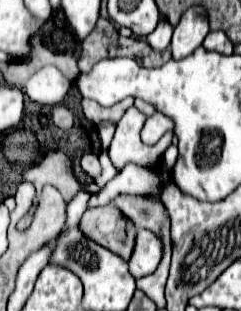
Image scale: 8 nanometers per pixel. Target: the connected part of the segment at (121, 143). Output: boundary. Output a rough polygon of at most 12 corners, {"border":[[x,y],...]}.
{"border":[[131,107],[117,123],[109,159],[117,171],[127,163],[153,169],[171,145],[173,131],[159,143],[139,137],[145,115]]}

